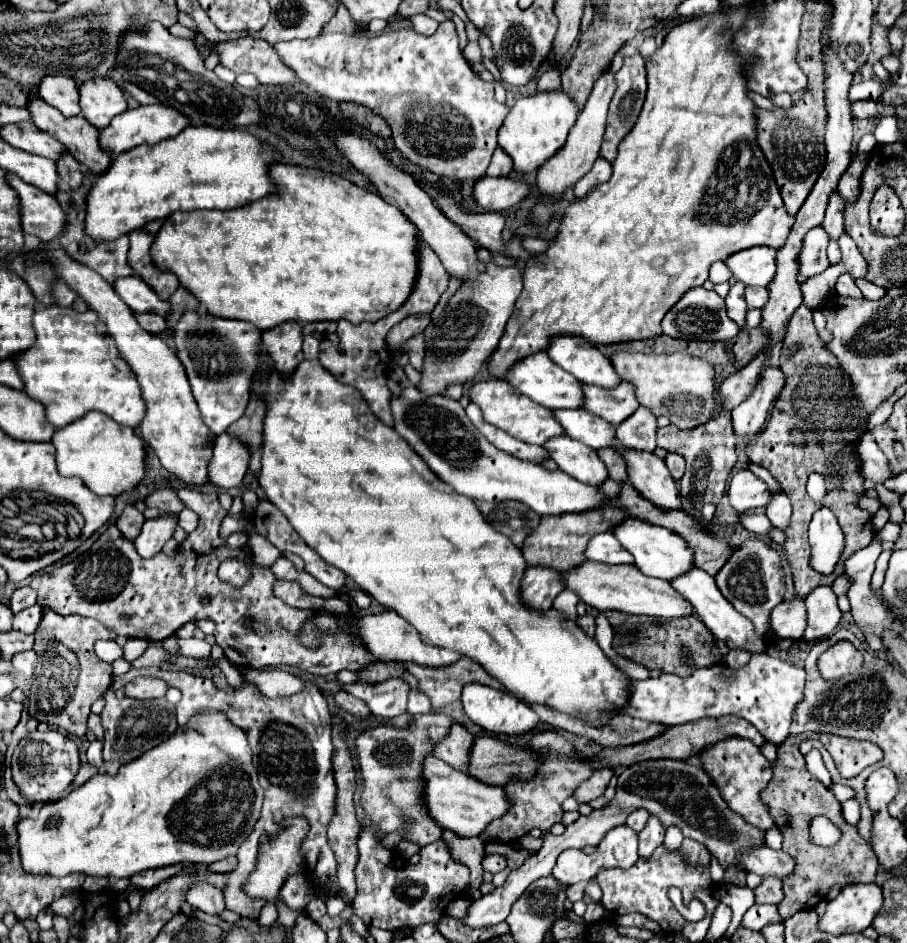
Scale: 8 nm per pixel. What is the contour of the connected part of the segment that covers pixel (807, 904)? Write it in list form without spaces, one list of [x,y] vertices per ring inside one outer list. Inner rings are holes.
[[[810,733],[802,735],[790,735],[784,743],[778,745],[778,761],[772,765],[774,777],[772,785],[764,791],[764,801],[768,801],[770,813],[776,821],[776,827],[784,835],[784,851],[796,861],[796,867],[792,875],[784,879],[784,901],[778,905],[778,911],[784,919],[792,917],[794,913],[802,909],[814,909],[830,891],[834,883],[872,883],[878,871],[878,861],[874,855],[874,849],[868,847],[868,843],[858,835],[858,829],[854,825],[848,825],[842,817],[840,801],[834,797],[834,793],[824,787],[814,775],[808,773],[804,755],[798,751],[798,745],[810,739]],[[812,817],[828,817],[838,829],[842,829],[842,837],[832,847],[820,847],[810,841],[808,827]]]

